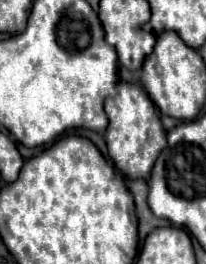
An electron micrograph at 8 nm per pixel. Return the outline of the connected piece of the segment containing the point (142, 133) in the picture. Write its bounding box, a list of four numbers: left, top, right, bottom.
[104,83,166,179]

